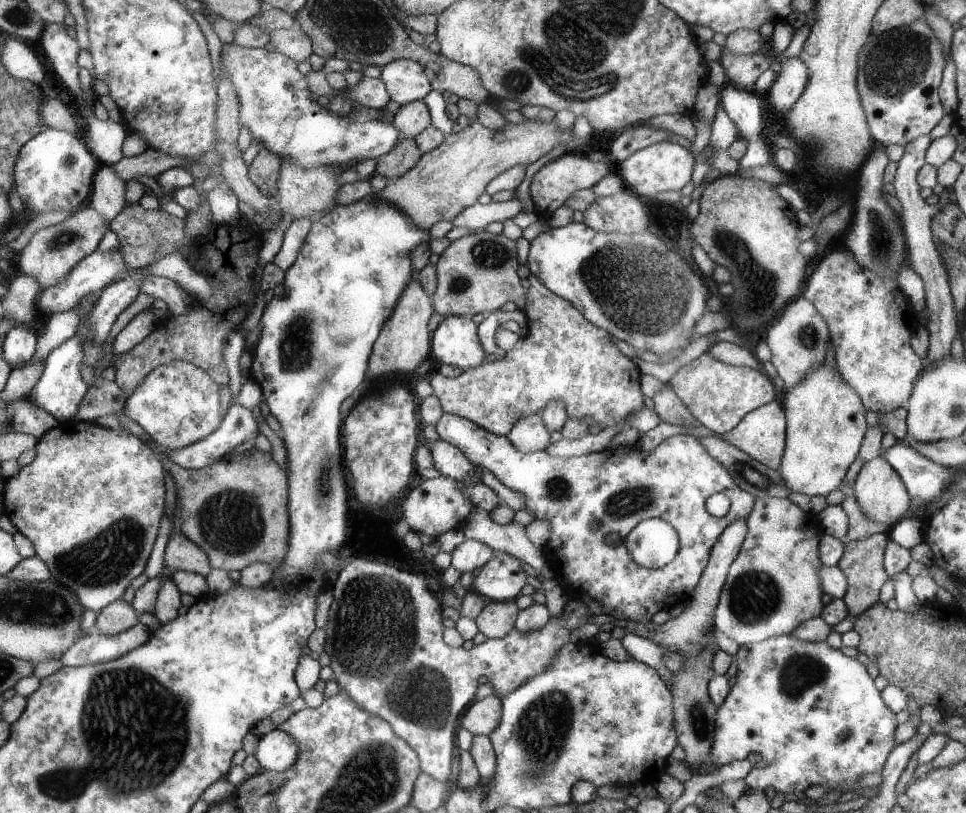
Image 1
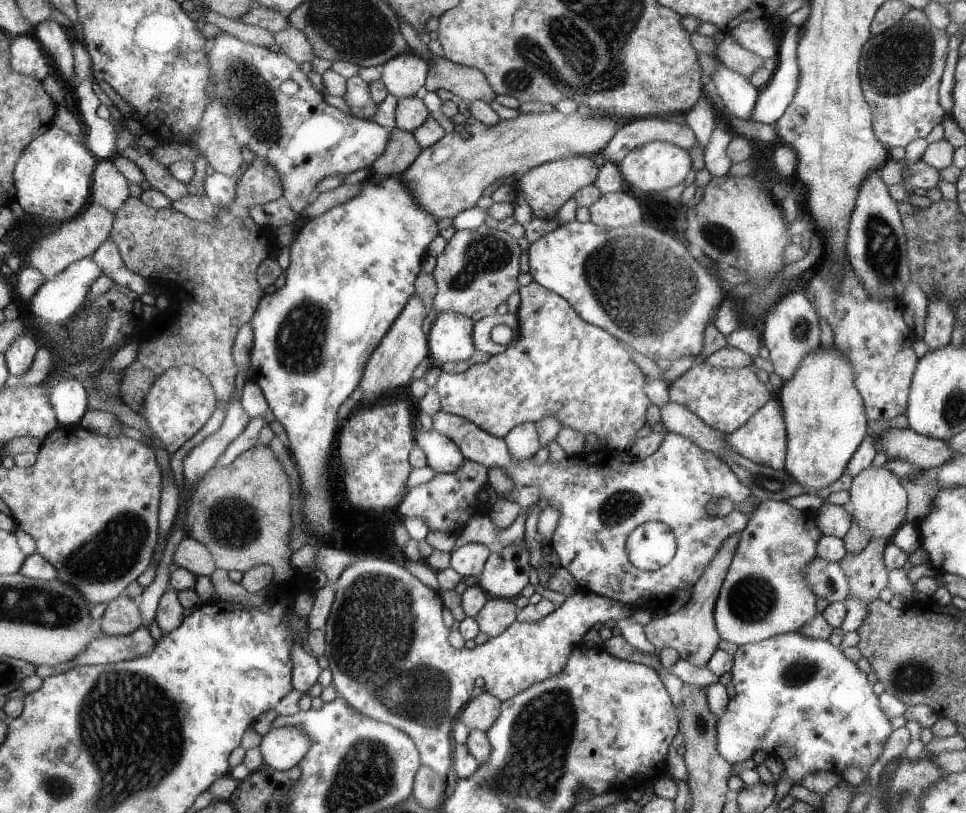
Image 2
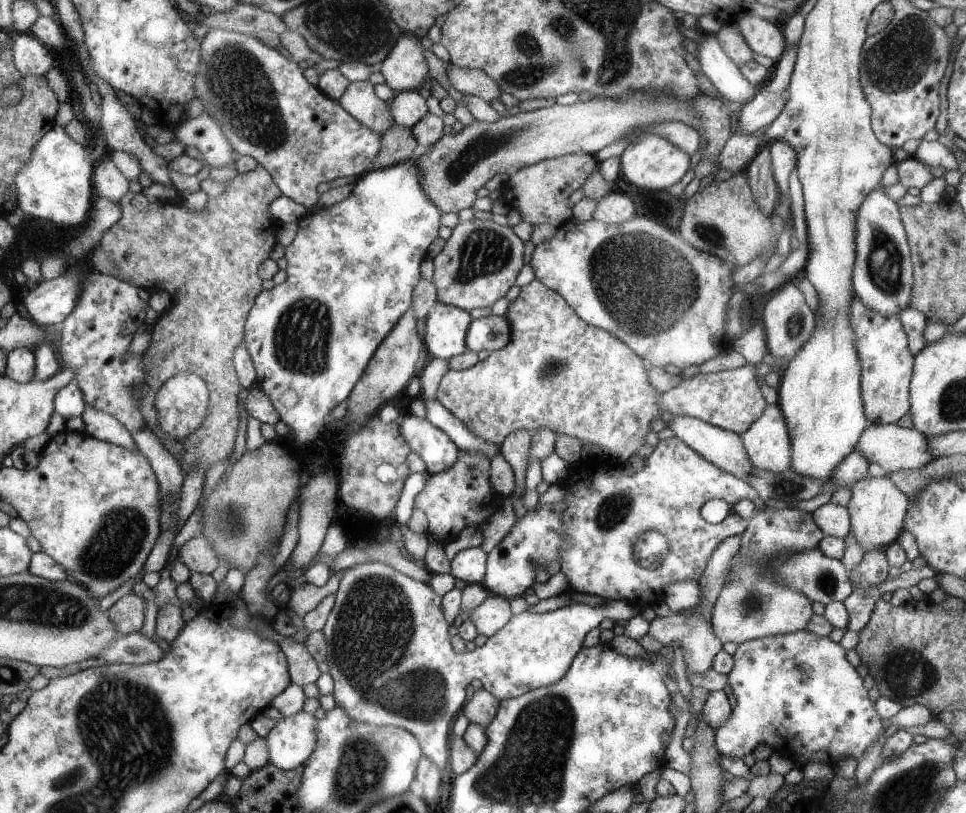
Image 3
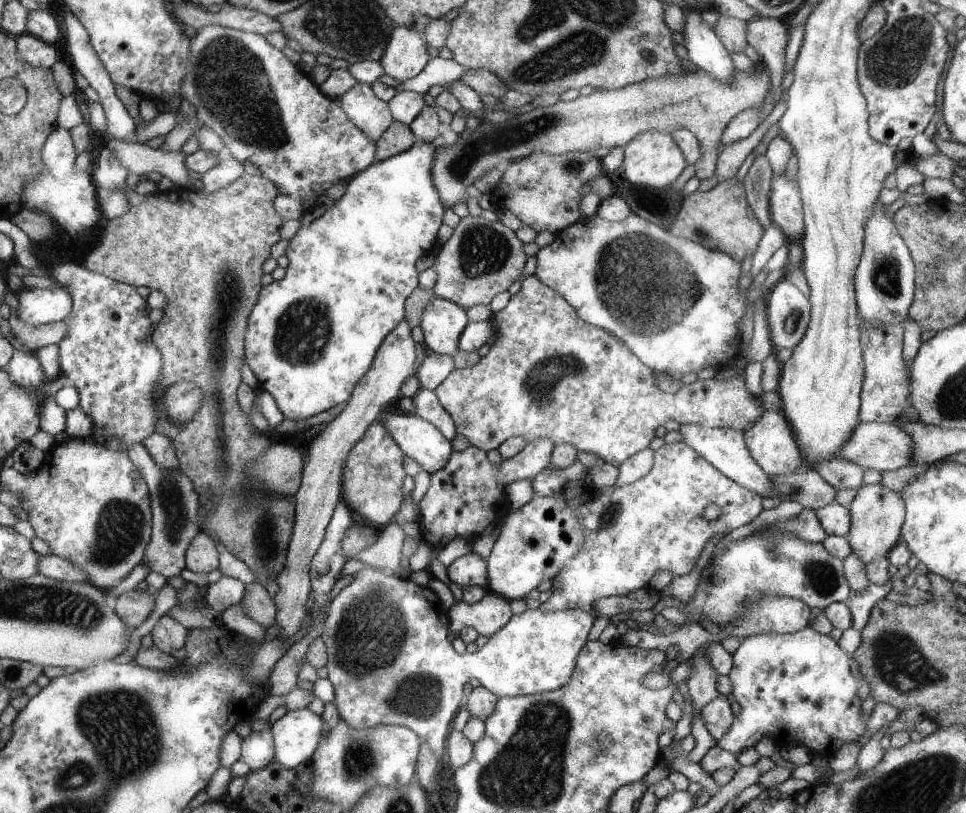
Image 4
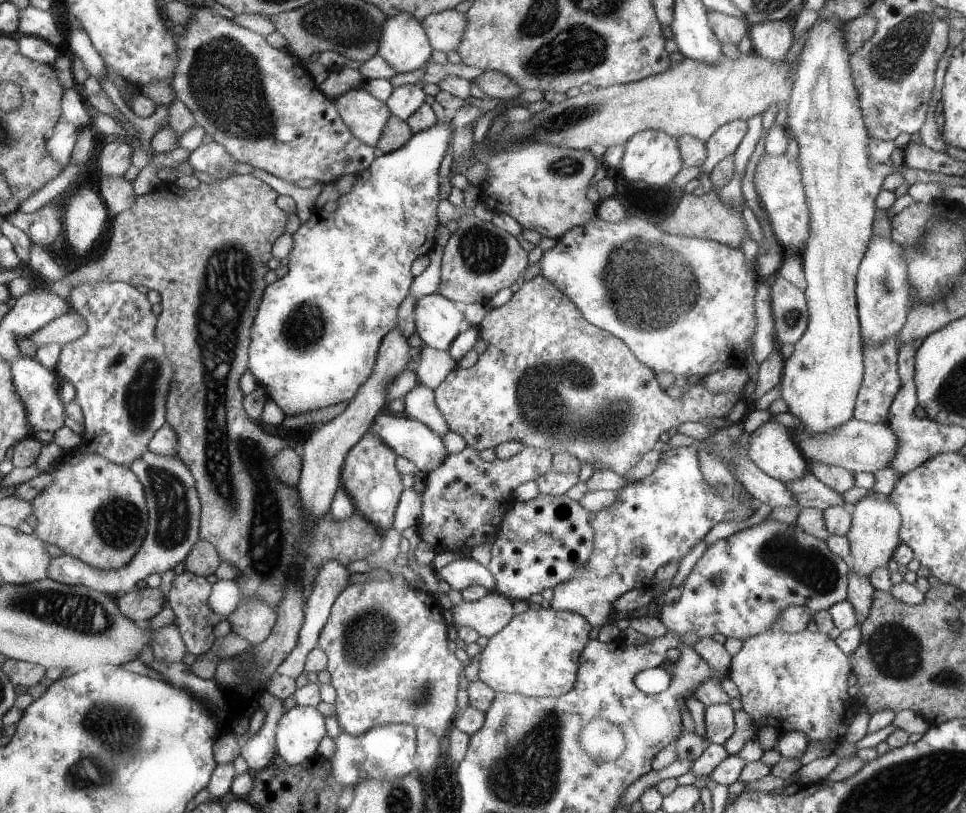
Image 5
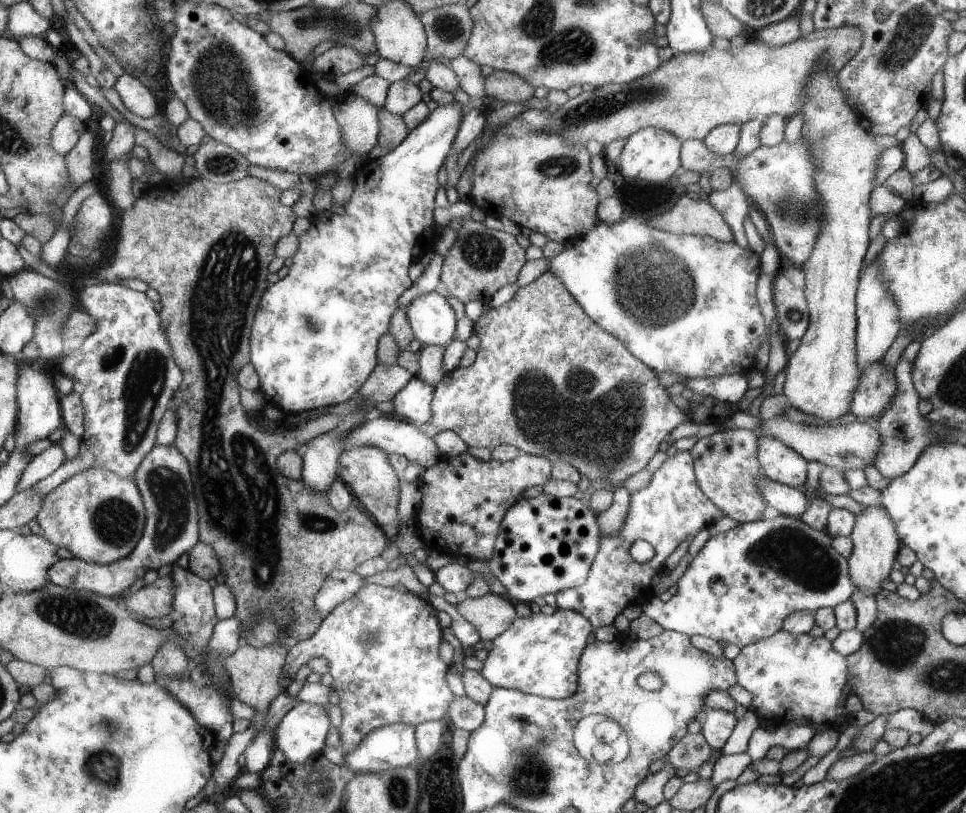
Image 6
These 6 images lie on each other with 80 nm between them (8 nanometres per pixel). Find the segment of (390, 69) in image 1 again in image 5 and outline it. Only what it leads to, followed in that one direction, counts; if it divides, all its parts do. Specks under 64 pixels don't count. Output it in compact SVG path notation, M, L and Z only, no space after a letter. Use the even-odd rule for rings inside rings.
M405 11L384 22L379 54L397 74L413 72L429 62L434 48L424 24Z

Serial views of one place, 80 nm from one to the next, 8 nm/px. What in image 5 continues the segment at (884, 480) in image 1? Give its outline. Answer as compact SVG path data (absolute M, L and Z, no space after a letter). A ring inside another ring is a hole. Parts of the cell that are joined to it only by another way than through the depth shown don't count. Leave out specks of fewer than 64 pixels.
M868 490L870 493L858 500L850 511L850 527L845 536L848 540L848 565L859 576L869 578L875 569L885 567L889 558L895 552L900 539L900 524L902 518L897 506L886 496Z

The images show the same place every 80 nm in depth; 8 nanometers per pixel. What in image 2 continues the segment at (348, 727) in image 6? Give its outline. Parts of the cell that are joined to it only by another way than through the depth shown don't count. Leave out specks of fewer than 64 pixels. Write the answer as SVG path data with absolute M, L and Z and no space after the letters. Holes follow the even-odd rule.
M360 558L357 562L354 562L343 574L338 578L336 584L336 599L332 606L332 611L325 628L326 630L326 658L329 660L329 668L333 672L332 685L337 691L337 696L345 698L345 700L359 713L363 713L366 717L375 719L382 723L389 723L396 726L399 730L405 731L420 748L422 754L422 764L433 767L433 770L437 771L437 774L441 776L445 775L445 770L449 768L451 764L451 726L453 726L453 720L455 716L459 714L459 710L463 708L463 704L467 700L471 699L470 694L473 692L473 682L475 678L483 678L483 687L487 693L497 698L499 701L504 701L522 690L529 688L536 682L544 681L545 679L555 677L561 669L564 668L568 662L570 653L573 650L573 646L577 646L581 641L581 637L592 628L593 624L597 622L604 622L606 620L619 620L621 618L636 617L629 607L626 607L623 603L614 601L613 599L596 595L595 593L577 593L572 596L568 596L567 599L551 613L547 614L539 620L533 622L515 621L503 630L497 636L490 637L485 643L481 645L475 645L474 648L466 649L465 647L455 650L447 644L447 628L445 624L441 622L441 600L437 593L439 590L433 590L429 588L422 580L419 580L414 574L411 574L405 567L396 565L388 559L377 558Z

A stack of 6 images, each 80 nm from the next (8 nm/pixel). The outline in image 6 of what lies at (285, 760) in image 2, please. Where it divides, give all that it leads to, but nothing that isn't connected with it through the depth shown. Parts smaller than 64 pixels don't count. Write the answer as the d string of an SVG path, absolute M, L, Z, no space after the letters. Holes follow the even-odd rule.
M300 702L281 720L277 728L276 749L283 750L291 762L301 764L313 754L321 752L329 730L331 730L331 716L327 714L325 706Z

